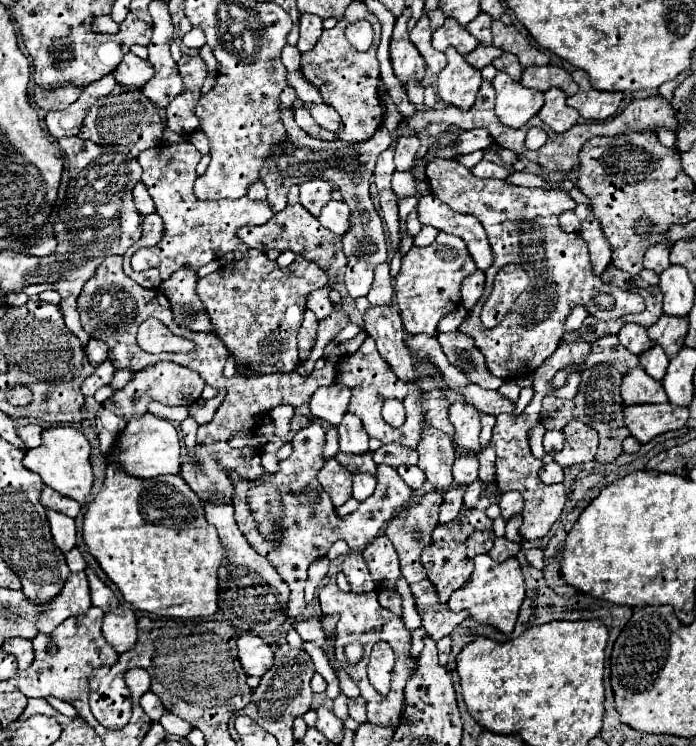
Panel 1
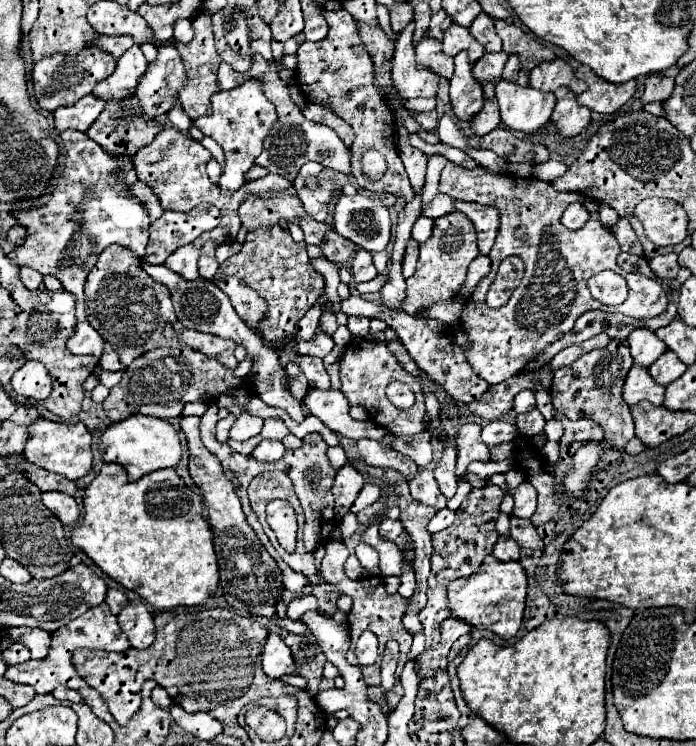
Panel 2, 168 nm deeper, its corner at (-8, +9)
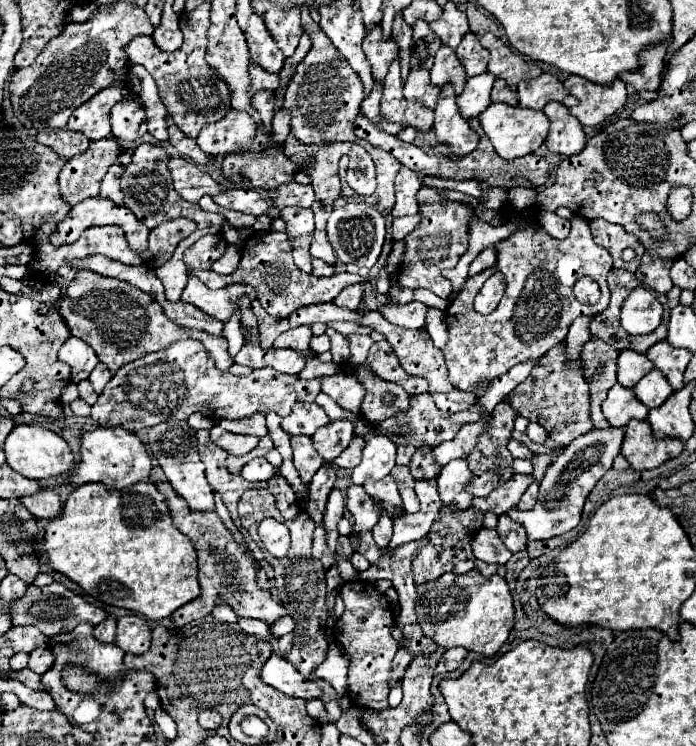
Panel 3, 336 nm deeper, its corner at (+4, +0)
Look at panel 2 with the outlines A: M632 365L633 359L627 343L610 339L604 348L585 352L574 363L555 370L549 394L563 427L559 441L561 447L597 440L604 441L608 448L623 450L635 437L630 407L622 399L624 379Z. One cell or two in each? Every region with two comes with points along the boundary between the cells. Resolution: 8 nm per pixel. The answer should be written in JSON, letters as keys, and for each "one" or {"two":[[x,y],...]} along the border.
{"A":{"two":[[558,416],[567,416],[572,420],[581,418],[593,419],[601,427],[603,440]]}}

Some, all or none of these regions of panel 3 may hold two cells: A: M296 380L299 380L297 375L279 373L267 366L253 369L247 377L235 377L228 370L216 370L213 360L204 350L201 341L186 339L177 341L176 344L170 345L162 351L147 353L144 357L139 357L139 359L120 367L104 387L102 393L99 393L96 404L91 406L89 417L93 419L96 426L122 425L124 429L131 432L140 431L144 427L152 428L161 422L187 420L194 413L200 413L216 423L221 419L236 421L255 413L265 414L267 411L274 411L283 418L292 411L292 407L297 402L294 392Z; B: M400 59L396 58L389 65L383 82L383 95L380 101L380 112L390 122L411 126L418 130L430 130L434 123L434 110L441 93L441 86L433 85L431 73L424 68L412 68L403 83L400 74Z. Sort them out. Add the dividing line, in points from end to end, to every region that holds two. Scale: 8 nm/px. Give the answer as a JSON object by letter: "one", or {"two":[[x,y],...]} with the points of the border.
{"A":"one","B":{"two":[[405,84],[402,88],[402,93],[408,99],[419,100],[432,109]]}}

